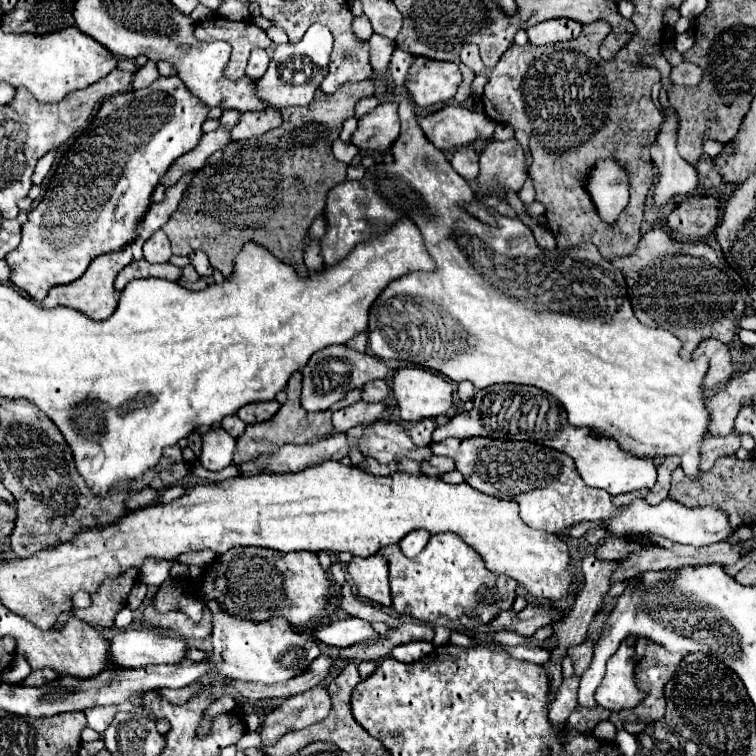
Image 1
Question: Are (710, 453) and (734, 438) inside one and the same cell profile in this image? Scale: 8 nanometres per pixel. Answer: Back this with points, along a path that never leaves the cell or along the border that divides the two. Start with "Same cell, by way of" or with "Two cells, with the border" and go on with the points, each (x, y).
Same cell, by way of (711, 454)

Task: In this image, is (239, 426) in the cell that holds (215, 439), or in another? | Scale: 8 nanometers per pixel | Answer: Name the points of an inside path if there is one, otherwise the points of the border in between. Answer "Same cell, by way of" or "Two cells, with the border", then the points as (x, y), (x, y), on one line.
Two cells, with the border (219, 426), (222, 427), (226, 432), (228, 432), (230, 436), (233, 436), (236, 439)

